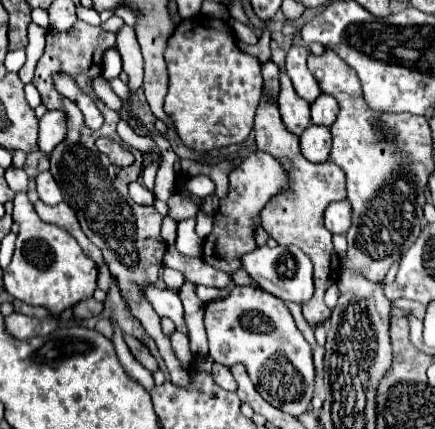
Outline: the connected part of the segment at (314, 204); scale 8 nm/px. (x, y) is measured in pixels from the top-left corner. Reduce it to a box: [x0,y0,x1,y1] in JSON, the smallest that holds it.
[255,103,345,327]

